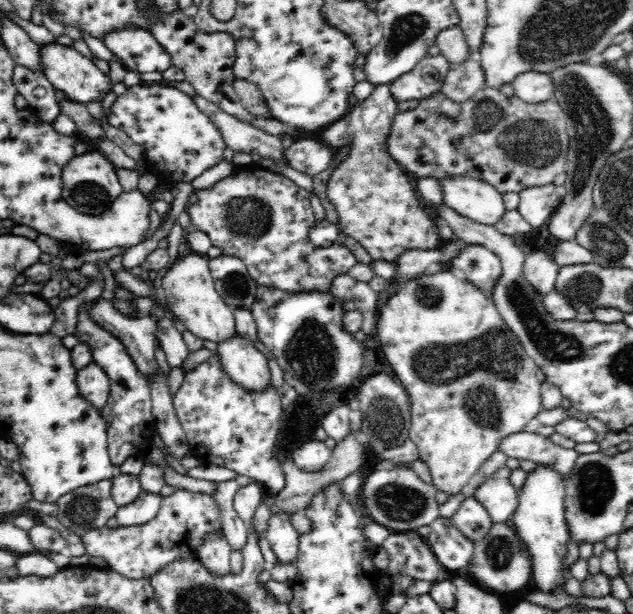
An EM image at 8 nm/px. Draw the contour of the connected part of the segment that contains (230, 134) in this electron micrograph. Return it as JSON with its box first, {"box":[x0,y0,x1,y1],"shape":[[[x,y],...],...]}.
{"box":[192,94,287,165],"shape":[[[198,94],[193,96],[192,100],[200,110],[204,111],[204,114],[208,115],[208,118],[211,118],[221,132],[225,144],[232,150],[249,154],[256,150],[261,157],[272,158],[274,161],[287,165],[287,160],[283,158],[282,137],[268,134],[266,131],[226,113],[218,105]]]}

